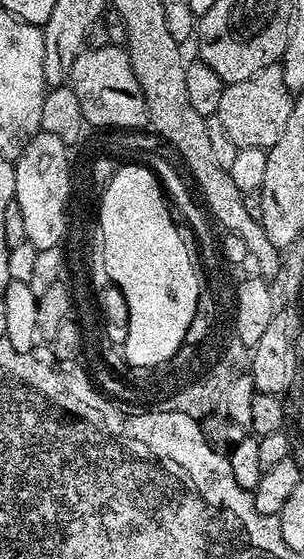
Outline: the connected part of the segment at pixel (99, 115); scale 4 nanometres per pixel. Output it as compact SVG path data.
M115 43L104 44L100 49L84 48L77 55L69 74L70 92L77 95L83 117L97 122L100 130L123 128L139 131L139 128L147 125L147 108L145 95L141 95L141 83L137 83L137 75L133 75L126 48Z

